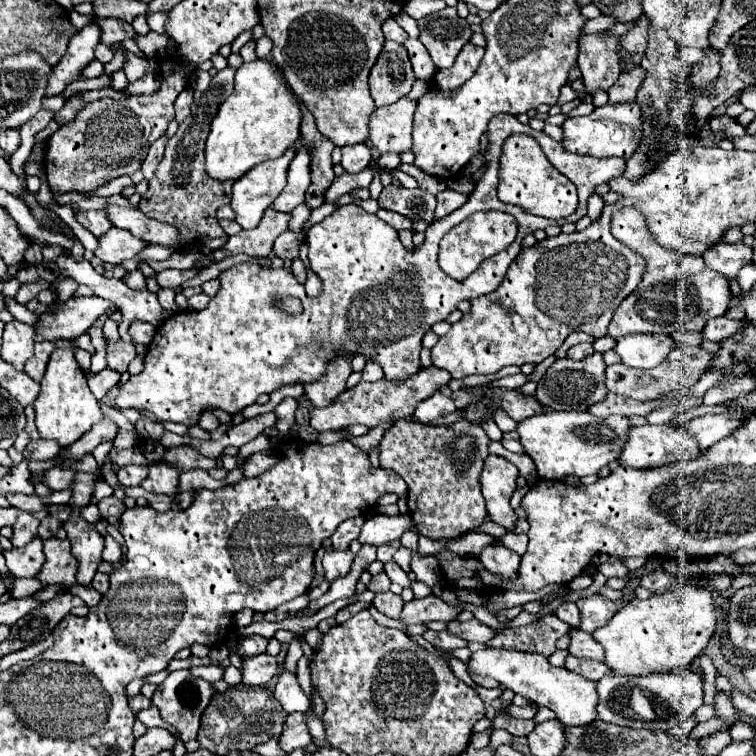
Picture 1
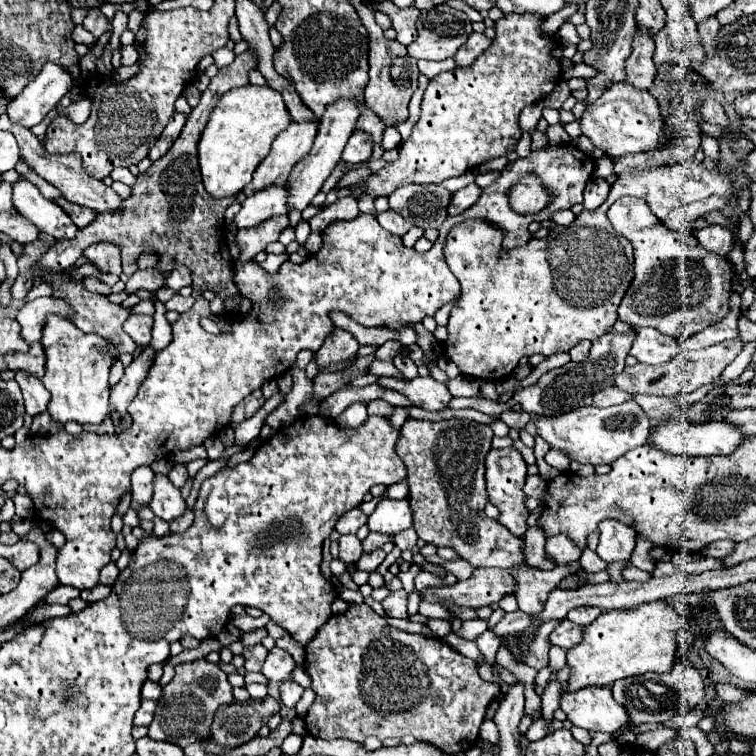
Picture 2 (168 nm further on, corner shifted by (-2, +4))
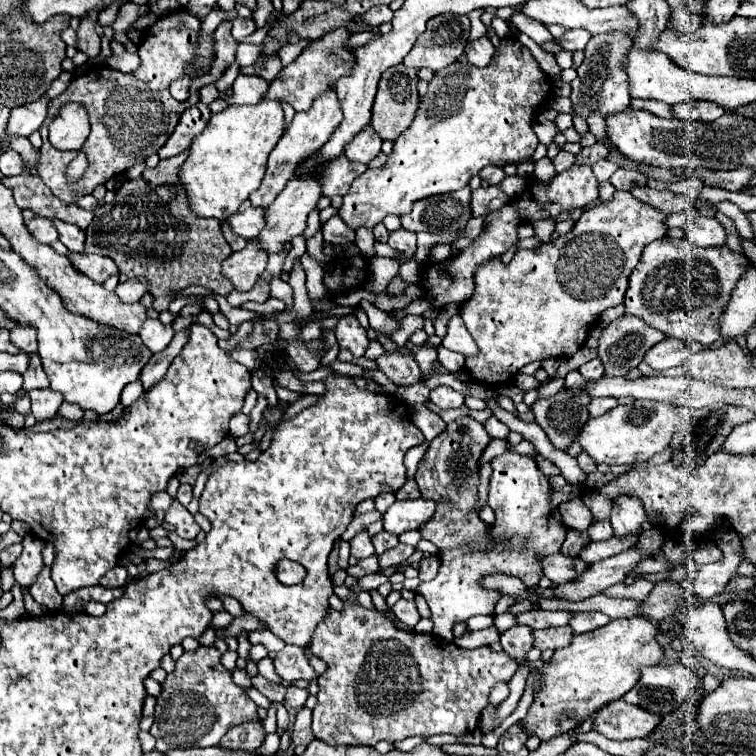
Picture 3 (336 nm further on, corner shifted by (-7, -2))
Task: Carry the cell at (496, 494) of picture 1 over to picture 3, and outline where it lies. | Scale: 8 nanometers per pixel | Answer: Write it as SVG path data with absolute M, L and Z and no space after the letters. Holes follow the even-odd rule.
M507 451L491 461L493 465L493 475L491 475L491 485L489 485L489 507L495 513L495 523L491 525L491 535L489 535L489 545L487 549L469 549L469 547L459 547L459 549L447 549L439 553L439 573L433 581L421 583L417 587L417 593L425 597L429 609L431 609L431 621L433 621L433 635L439 635L441 639L455 639L453 627L461 621L467 621L469 617L475 615L493 615L493 609L497 601L501 599L499 589L487 589L481 585L481 579L487 575L513 575L519 577L527 587L535 587L539 579L543 577L541 561L543 557L551 553L559 553L561 545L565 541L565 523L561 519L561 513L557 507L551 503L551 483L549 475L543 475L539 467L535 465L533 457L519 455L513 451Z

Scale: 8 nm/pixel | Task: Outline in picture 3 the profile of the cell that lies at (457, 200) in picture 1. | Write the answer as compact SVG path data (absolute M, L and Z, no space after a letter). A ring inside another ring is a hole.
M489 185L489 187L479 187L473 191L473 199L471 199L471 207L473 207L473 217L485 217L491 211L499 211L499 207L503 207L503 203L507 203L509 197L501 191L499 185Z

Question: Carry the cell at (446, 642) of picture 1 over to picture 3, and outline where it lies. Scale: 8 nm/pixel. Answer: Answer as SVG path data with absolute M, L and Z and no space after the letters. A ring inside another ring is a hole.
M509 612L494 616L494 625L497 627L500 634L516 625L516 615Z

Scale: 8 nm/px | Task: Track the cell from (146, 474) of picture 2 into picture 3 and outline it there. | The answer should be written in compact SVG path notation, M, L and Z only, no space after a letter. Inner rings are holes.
M159 491L157 495L151 497L151 509L153 511L167 511L167 507L171 507L175 499L167 493L167 491Z

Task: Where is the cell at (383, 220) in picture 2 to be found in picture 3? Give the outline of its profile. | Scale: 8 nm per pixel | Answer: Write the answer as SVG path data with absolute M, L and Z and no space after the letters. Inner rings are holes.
M407 229L393 231L393 233L389 235L387 245L389 245L391 249L395 249L395 251L401 253L401 263L403 263L403 261L411 261L411 259L415 257L415 253L417 253L417 237L415 237L415 233L411 233L411 231L407 231Z

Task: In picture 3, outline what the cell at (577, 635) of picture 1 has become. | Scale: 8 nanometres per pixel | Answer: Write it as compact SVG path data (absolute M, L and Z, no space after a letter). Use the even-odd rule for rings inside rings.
M569 625L565 627L551 627L551 629L541 629L535 631L535 647L545 651L545 649L561 649L571 643L573 631Z

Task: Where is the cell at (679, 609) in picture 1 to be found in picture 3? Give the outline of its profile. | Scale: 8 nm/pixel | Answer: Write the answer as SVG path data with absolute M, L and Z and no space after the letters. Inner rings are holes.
M635 615L635 617L631 617L631 619L613 619L613 621L609 621L609 623L607 623L605 627L601 627L601 629L595 629L595 631L589 631L589 633L581 633L581 635L573 635L573 639L571 639L571 643L569 643L567 647L555 651L553 657L549 659L549 663L545 661L543 667L539 667L539 675L541 675L541 679L533 683L533 689L535 689L533 703L531 703L531 707L529 707L527 715L525 715L525 719L519 721L519 723L523 723L525 733L527 733L527 735L533 735L533 733L535 733L541 741L549 741L551 737L557 737L557 735L563 735L563 733L573 733L573 731L575 731L585 719L593 717L601 707L605 707L605 705L611 703L611 701L621 699L621 697L623 697L623 695L625 695L625 693L637 683L637 679L639 679L639 667L643 667L643 665L659 665L659 663L661 663L661 659L663 659L663 647L657 643L657 637L659 637L657 623L653 623L653 621L645 619L645 617L639 617L639 615Z

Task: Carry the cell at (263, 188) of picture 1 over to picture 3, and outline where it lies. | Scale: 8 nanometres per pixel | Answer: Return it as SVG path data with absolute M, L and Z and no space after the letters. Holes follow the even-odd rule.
M335 87L327 89L323 95L319 95L313 105L309 107L309 111L303 113L295 113L289 129L285 131L285 135L279 139L279 143L275 145L275 149L269 155L269 163L267 163L267 173L263 177L263 183L259 187L259 191L255 191L255 195L251 195L251 203L253 207L267 207L271 205L271 201L283 191L285 183L295 175L299 163L303 159L307 159L307 155L311 155L313 151L321 149L329 137L333 135L333 131L339 127L339 123L343 121L343 111L341 111L341 103L335 95Z

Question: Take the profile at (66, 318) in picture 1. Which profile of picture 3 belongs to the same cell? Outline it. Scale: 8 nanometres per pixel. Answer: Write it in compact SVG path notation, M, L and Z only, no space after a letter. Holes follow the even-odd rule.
M13 327L11 329L11 343L15 347L19 347L23 353L35 353L37 351L35 339L37 339L37 335L31 327Z

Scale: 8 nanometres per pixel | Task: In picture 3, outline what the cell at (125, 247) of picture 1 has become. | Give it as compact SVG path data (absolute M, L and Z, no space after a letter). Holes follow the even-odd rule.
M69 253L67 255L69 263L77 267L79 273L87 275L89 279L93 279L95 283L103 283L107 277L119 273L117 265L113 259L107 259L103 255L81 255L81 253Z

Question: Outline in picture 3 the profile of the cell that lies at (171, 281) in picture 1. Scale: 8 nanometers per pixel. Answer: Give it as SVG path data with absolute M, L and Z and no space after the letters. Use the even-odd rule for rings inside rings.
M135 277L119 283L115 287L115 293L123 303L137 303L143 297L143 293L147 293L147 287L149 287L149 281L145 277Z

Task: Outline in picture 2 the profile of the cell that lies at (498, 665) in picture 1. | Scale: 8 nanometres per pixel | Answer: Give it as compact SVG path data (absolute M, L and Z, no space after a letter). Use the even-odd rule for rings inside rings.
M560 683L560 709L576 727L584 727L590 733L618 731L628 723L628 713L618 705L610 689L578 689L578 693L566 693L566 683Z

